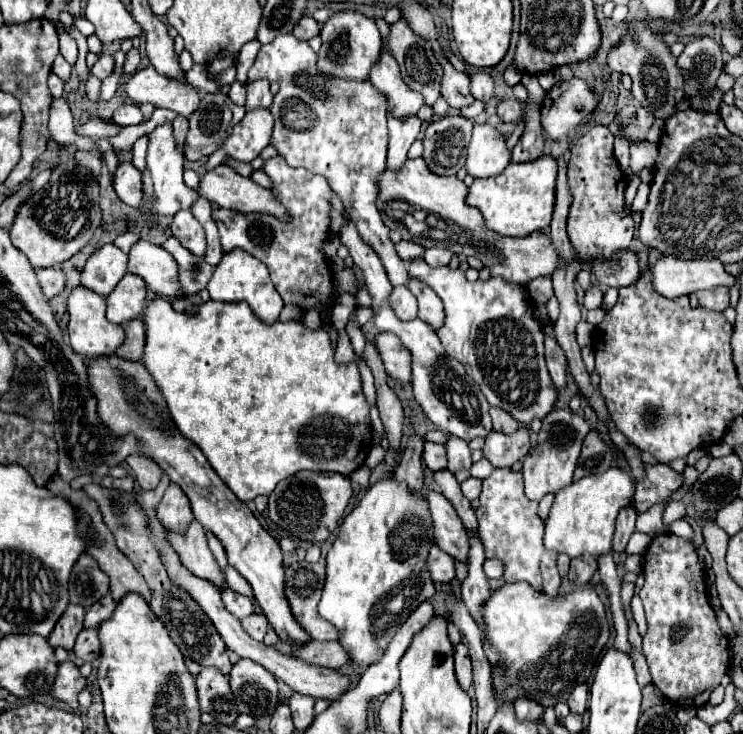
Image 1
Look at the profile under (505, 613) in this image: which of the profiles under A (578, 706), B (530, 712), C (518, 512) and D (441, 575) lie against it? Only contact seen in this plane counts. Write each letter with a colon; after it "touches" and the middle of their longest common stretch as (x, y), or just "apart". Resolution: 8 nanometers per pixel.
A: touches (573, 689)
B: touches (531, 698)
C: touches (533, 587)
D: apart

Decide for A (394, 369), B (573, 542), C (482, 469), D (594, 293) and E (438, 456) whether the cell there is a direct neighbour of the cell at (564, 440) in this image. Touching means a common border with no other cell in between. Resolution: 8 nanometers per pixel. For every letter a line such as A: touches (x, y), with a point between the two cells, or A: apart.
A: apart
B: touches (563, 486)
C: apart
D: apart
E: apart

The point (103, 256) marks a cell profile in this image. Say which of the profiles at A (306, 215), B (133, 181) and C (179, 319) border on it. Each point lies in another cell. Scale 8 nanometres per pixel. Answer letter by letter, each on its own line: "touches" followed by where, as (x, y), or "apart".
A: apart
B: apart
C: apart

